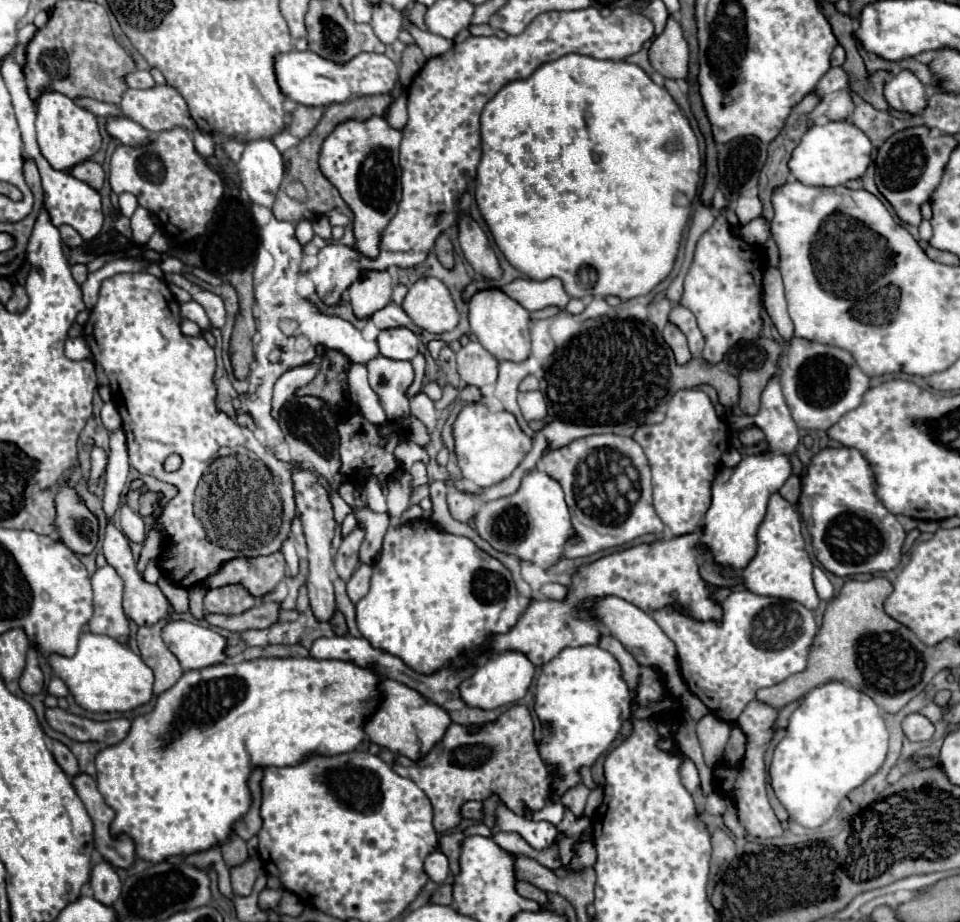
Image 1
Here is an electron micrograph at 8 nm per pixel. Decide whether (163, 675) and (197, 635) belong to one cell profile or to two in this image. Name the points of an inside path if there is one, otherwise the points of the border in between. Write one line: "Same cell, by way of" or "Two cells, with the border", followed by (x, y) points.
Two cells, with the border (169, 617), (169, 621), (162, 629), (161, 636), (166, 647), (176, 656), (184, 671)

